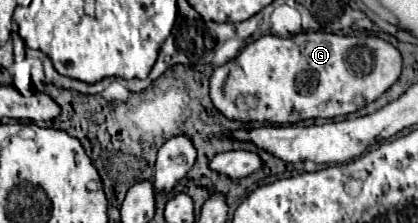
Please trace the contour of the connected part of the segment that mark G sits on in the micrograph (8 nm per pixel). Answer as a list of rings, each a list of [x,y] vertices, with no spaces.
[[[296,33],[292,37],[264,35],[246,45],[232,61],[216,67],[210,75],[210,101],[230,121],[266,121],[272,125],[294,125],[306,119],[334,119],[354,113],[378,99],[396,83],[402,71],[400,51],[376,35],[334,35],[334,33]]]

